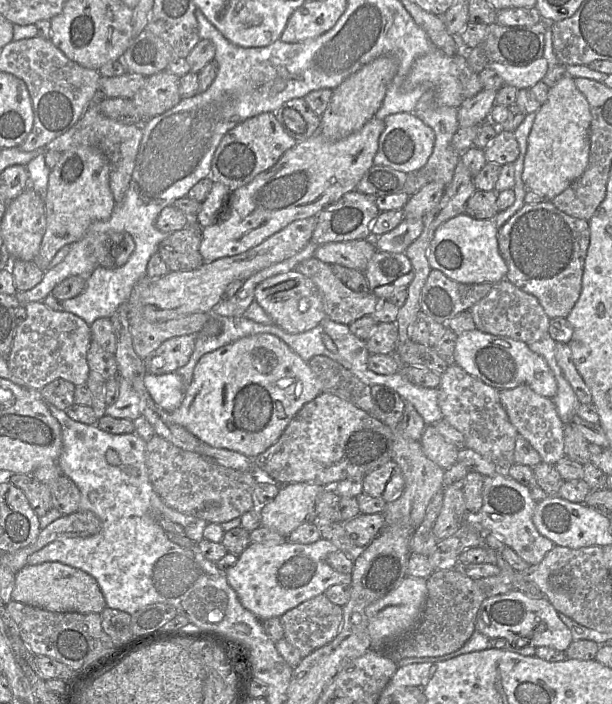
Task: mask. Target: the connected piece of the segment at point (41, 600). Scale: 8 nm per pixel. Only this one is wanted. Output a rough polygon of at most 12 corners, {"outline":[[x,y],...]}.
{"outline":[[60,562],[15,574],[13,601],[100,613],[97,581]]}

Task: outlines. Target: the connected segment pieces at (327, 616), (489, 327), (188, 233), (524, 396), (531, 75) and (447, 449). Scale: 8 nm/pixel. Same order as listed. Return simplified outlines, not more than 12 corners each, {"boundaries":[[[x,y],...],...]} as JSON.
{"boundaries":[[[324,594],[281,617],[302,658],[330,643],[342,607]],[[507,279],[474,304],[476,329],[532,344],[549,335],[538,299]],[[191,218],[168,234],[158,253],[169,271],[205,263],[202,229]],[[524,384],[499,390],[518,434],[555,465],[565,424],[551,398]],[[542,57],[526,66],[489,62],[505,85],[531,89],[546,75]],[[433,424],[420,442],[426,457],[444,470],[457,462],[460,449]]]}

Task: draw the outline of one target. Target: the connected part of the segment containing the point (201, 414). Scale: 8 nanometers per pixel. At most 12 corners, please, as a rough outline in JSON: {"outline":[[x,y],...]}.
{"outline":[[279,337],[204,354],[169,413],[255,458],[321,383]]}

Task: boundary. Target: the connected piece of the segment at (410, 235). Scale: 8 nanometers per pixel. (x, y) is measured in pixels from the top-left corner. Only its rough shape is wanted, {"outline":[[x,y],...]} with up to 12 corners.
{"outline":[[404,219],[365,239],[376,251],[405,253],[423,231],[423,219]]}

